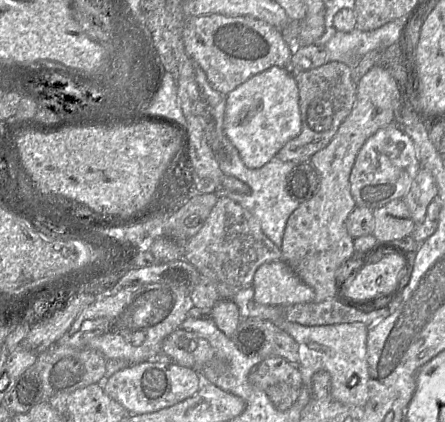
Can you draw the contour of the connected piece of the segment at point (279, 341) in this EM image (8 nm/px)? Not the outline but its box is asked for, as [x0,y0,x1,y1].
[188,299,299,364]

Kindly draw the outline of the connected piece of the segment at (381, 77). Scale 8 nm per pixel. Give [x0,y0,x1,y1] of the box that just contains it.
[280,65,402,303]

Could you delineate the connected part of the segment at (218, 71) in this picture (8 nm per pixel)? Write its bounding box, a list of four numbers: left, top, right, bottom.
[183,14,295,96]

